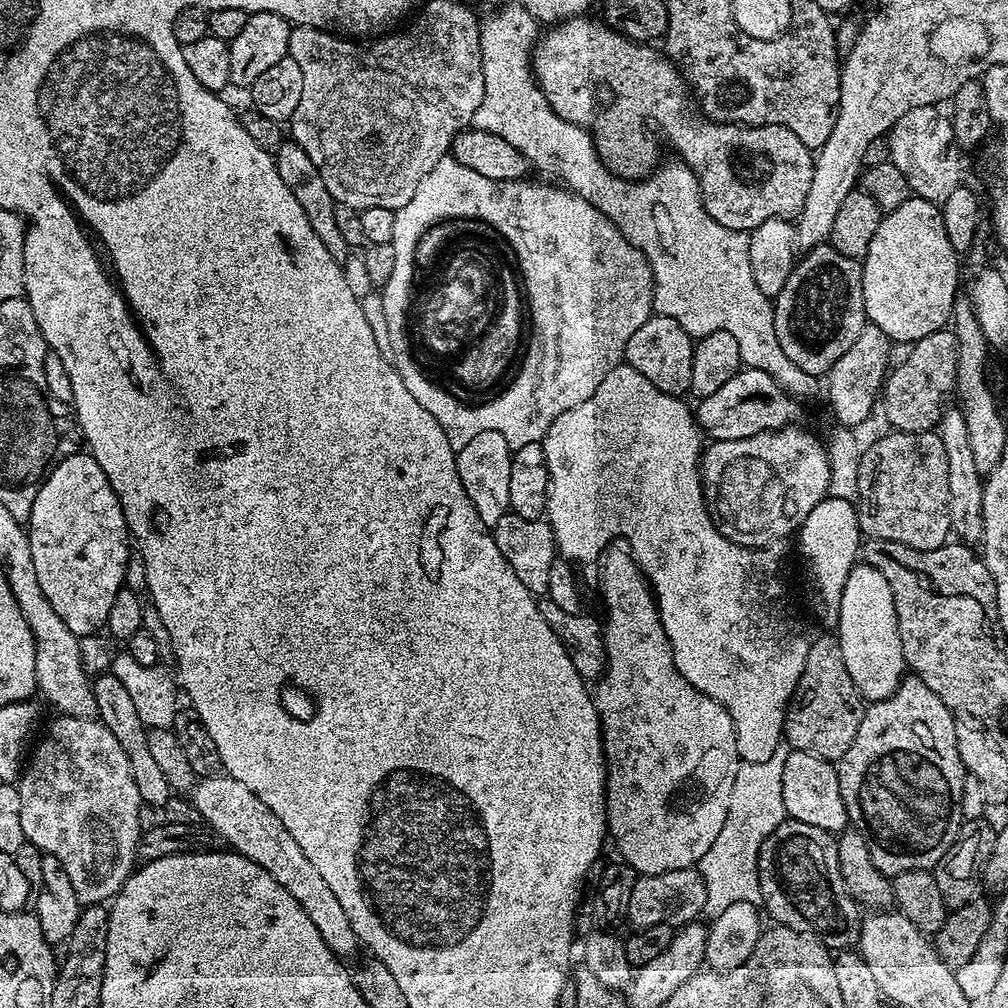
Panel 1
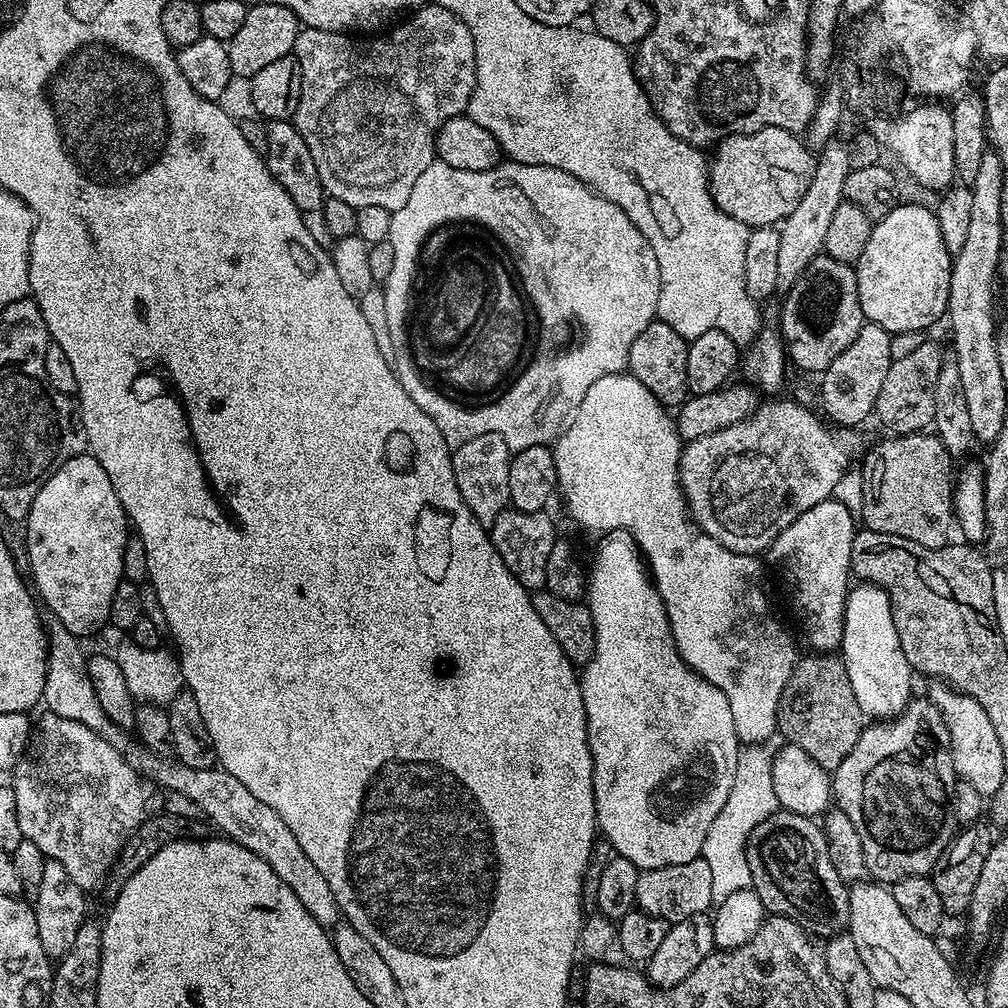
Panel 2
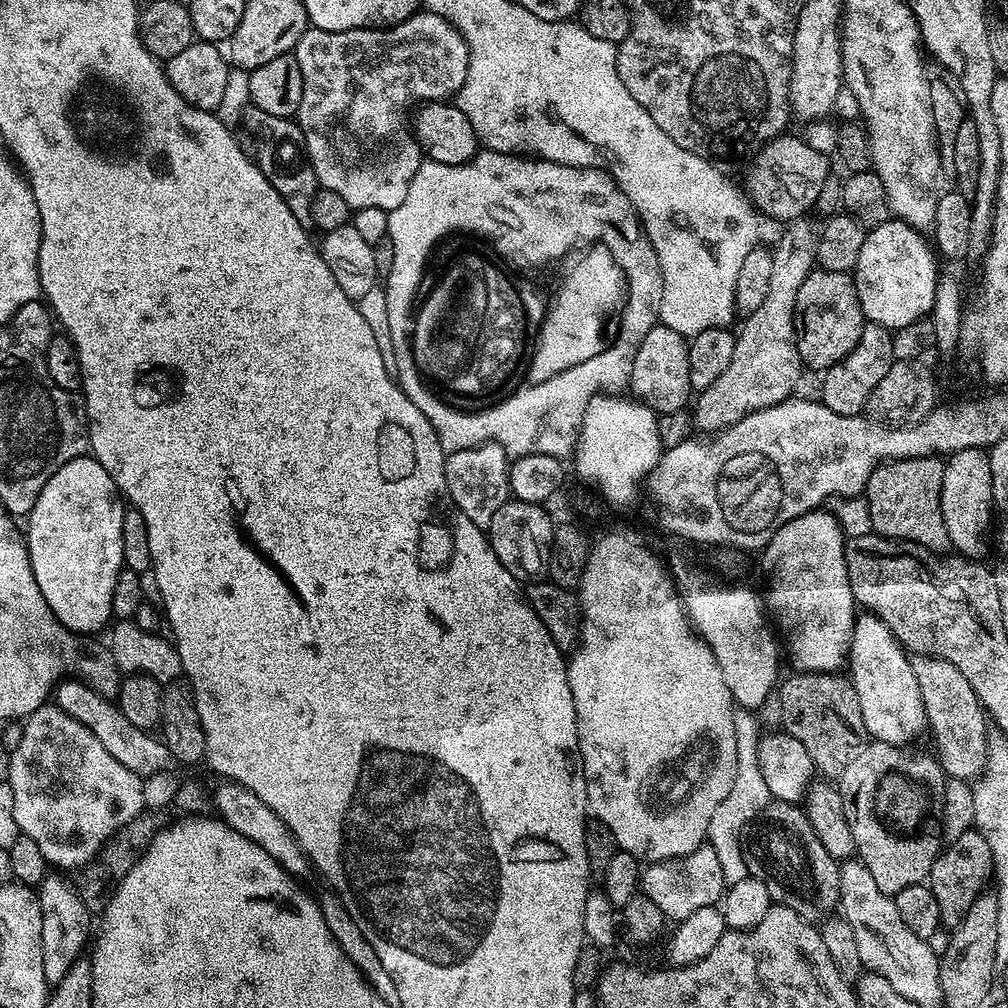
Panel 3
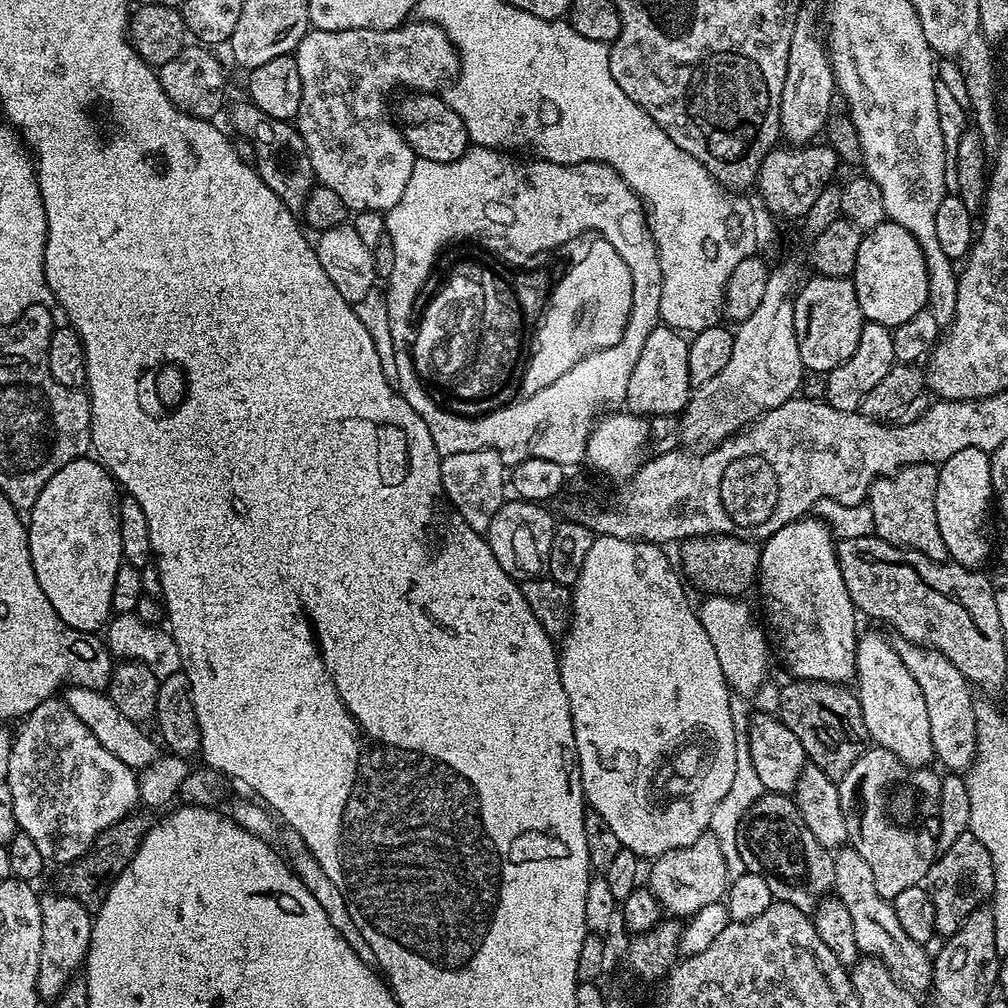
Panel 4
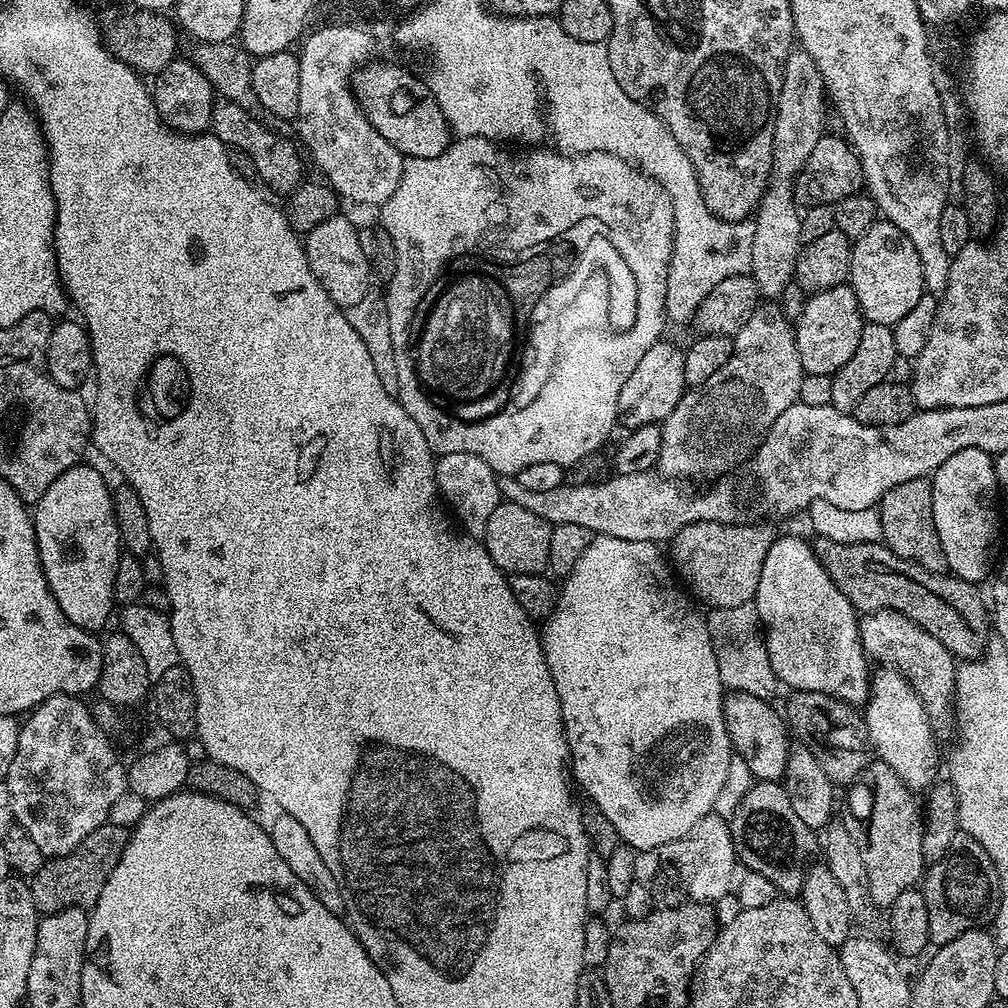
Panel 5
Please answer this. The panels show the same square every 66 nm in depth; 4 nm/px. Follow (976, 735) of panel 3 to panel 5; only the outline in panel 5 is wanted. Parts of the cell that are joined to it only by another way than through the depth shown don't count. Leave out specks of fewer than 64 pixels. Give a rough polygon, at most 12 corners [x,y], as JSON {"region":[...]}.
{"region":[[906,614],[859,617],[873,661],[922,698],[937,741],[954,736],[957,661]]}

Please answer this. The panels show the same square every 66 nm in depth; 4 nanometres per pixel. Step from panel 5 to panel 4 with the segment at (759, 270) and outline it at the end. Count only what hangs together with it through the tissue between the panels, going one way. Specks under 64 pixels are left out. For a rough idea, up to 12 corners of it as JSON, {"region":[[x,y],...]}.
{"region":[[801,7],[780,134],[808,146],[833,115],[836,79],[816,16]]}

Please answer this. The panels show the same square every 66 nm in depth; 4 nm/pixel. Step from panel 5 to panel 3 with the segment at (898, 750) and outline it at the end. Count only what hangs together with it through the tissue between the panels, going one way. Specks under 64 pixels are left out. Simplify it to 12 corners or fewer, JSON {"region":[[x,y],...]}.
{"region":[[875,614],[852,631],[850,679],[872,740],[925,731],[909,653]]}

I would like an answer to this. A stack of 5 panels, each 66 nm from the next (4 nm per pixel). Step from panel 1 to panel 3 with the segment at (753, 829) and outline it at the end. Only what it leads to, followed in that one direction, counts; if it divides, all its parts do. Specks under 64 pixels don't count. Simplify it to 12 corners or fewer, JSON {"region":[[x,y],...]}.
{"region":[[735,709],[738,774],[706,837],[728,886],[749,877],[742,837],[772,800],[762,728]]}

